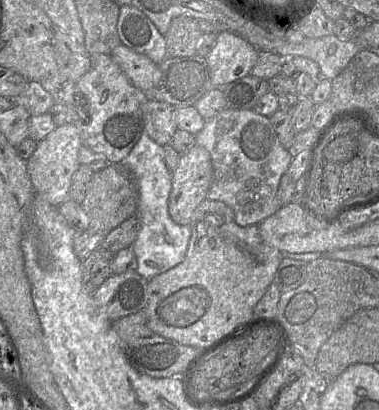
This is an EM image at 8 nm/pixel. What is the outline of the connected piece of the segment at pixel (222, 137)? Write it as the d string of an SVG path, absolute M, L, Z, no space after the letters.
M224 109L215 117L205 120L203 129L195 135L195 139L196 145L202 146L209 152L213 165L213 181L206 198L222 201L229 206L238 225L258 225L281 207L277 190L281 177L288 170L293 157L280 143L269 117L259 115L252 110Z

